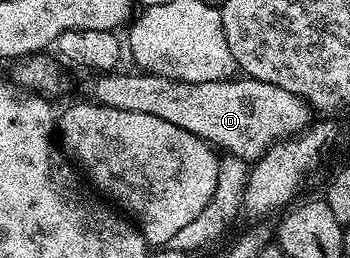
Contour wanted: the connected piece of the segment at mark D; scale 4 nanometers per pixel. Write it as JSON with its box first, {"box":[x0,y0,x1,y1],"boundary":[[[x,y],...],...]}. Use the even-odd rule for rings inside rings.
{"box":[87,71,313,163],"boundary":[[[112,71],[102,75],[92,76],[91,82],[87,85],[87,93],[92,102],[96,105],[104,105],[105,107],[117,107],[117,111],[141,111],[141,115],[157,115],[157,119],[165,119],[165,123],[173,123],[177,127],[181,127],[185,131],[189,131],[193,135],[197,135],[201,140],[206,141],[208,145],[216,150],[222,151],[224,154],[232,157],[239,157],[248,163],[254,163],[260,157],[264,157],[270,145],[275,145],[278,141],[286,141],[289,137],[294,137],[296,133],[303,132],[313,121],[313,109],[297,95],[290,94],[289,91],[282,90],[281,87],[274,86],[272,83],[259,82],[255,78],[244,76],[240,79],[232,79],[229,81],[210,81],[209,83],[185,83],[184,81],[174,81],[171,77],[162,77],[156,73],[144,73],[142,71],[134,71],[135,73],[123,73],[124,71]]]}

